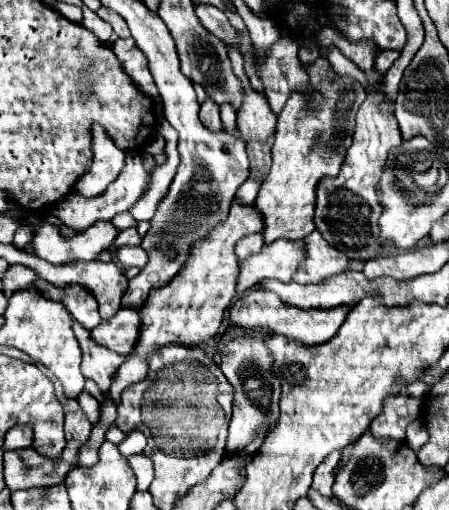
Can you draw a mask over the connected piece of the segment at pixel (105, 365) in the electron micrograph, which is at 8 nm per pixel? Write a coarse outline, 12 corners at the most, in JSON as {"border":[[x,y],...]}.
{"border":[[77,320],[81,374],[107,392],[127,356],[99,346]]}

